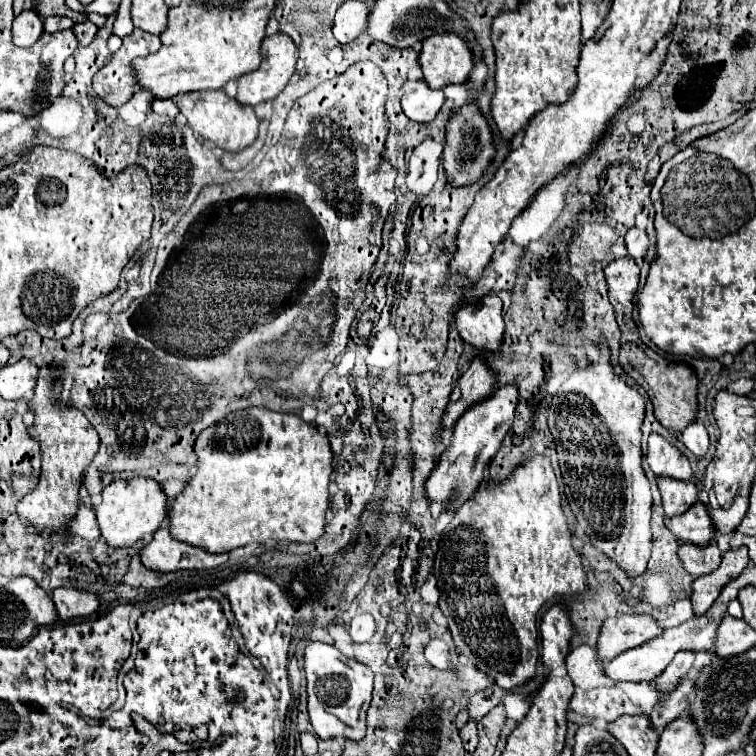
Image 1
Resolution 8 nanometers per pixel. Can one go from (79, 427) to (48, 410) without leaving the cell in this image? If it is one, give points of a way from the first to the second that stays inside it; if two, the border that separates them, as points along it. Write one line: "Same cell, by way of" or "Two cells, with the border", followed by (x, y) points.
Same cell, by way of (67, 418)

